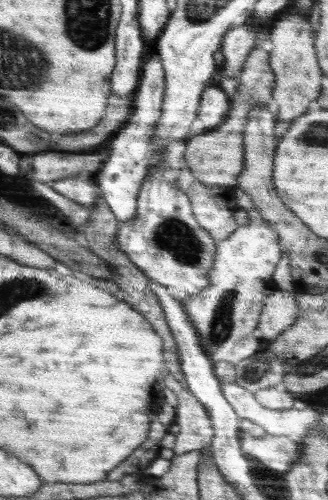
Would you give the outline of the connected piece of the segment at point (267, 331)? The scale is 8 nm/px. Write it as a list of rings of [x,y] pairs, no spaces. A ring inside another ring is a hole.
[[[277,289],[267,297],[255,328],[255,338],[266,338],[272,342],[275,337],[287,330],[297,320],[299,291],[287,292]]]

